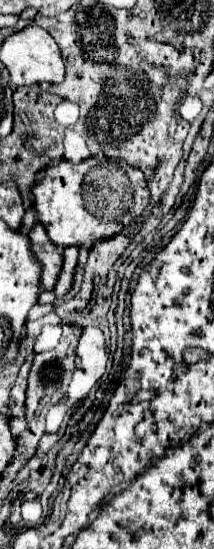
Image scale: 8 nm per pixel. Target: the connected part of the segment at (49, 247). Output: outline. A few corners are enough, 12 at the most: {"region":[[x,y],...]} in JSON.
{"region":[[41,224],[29,232],[35,258],[41,262],[41,288],[53,290],[63,264]]}

